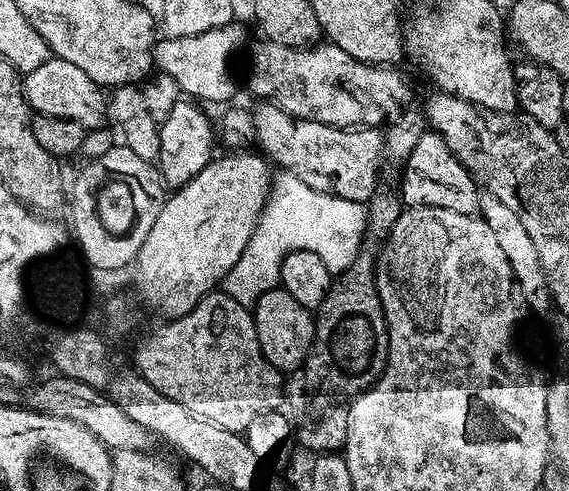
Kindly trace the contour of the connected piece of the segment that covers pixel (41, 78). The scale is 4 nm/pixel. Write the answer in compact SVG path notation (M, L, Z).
M50 56L47 64L39 64L35 72L24 75L25 95L29 109L49 116L59 116L63 120L75 120L86 131L100 130L107 122L107 94L97 86L90 76L66 60Z

